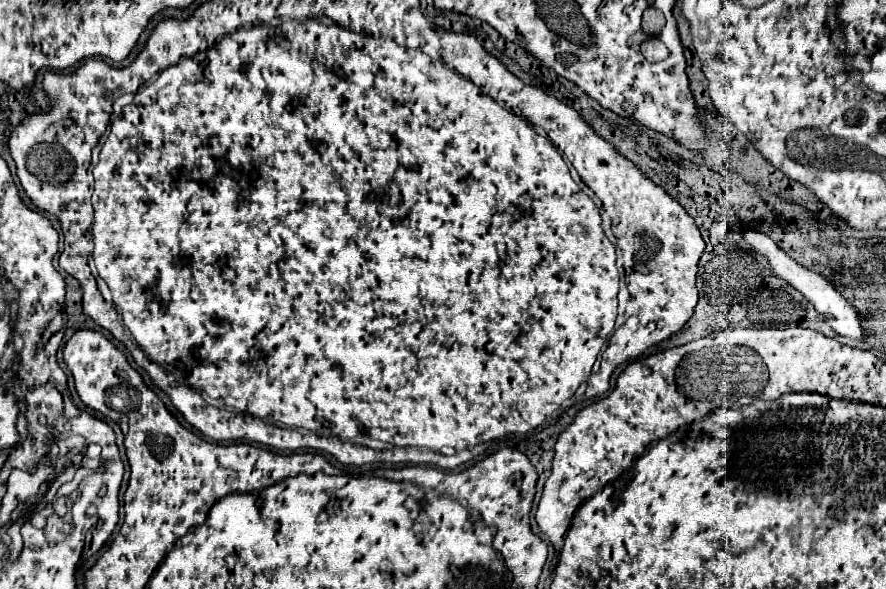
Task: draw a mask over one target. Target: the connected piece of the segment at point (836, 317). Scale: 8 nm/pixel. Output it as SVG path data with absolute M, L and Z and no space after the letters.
M744 229L744 231L742 231L742 237L744 237L744 241L746 241L748 245L752 245L752 249L754 249L756 253L762 253L762 255L768 259L768 263L772 265L772 271L774 271L780 279L788 281L794 289L798 289L798 291L816 307L816 311L824 315L826 323L828 323L838 335L848 337L848 339L856 339L856 341L862 341L862 339L864 339L864 329L862 329L862 325L860 325L860 321L862 321L860 313L854 309L852 303L848 303L848 301L834 289L834 285L832 285L824 275L820 275L818 271L810 271L810 269L804 269L802 265L798 265L792 257L788 257L782 249L778 249L778 245L776 245L766 233L760 233L760 231L754 231L754 229Z

